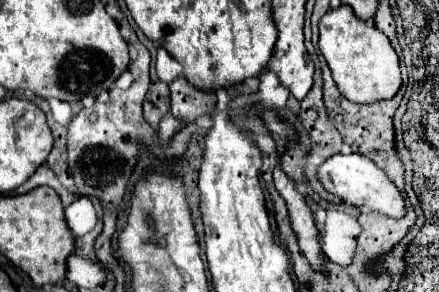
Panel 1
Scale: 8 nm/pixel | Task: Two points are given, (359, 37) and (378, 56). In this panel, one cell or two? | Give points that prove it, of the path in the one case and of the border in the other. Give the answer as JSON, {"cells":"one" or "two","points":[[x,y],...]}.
{"cells":"one","points":[[366,48]]}

